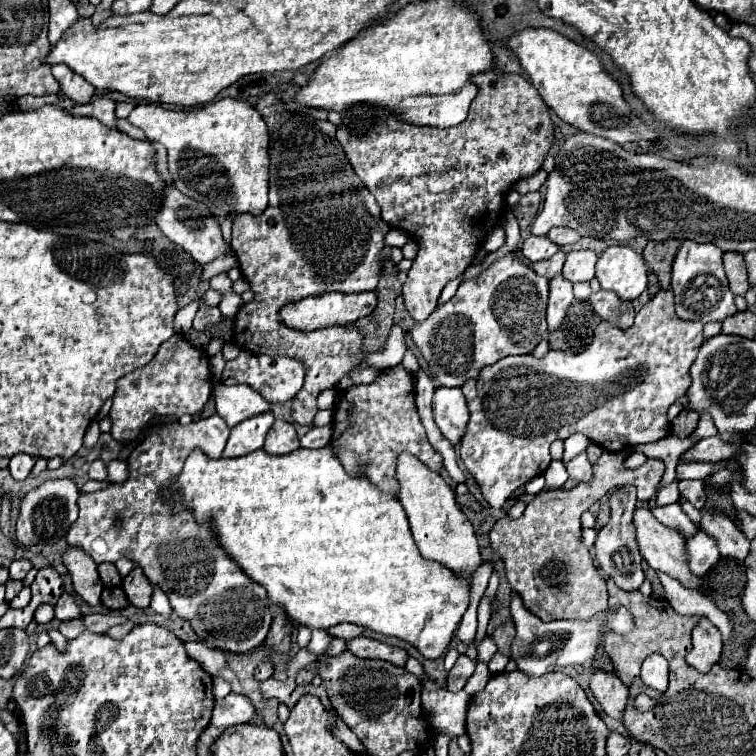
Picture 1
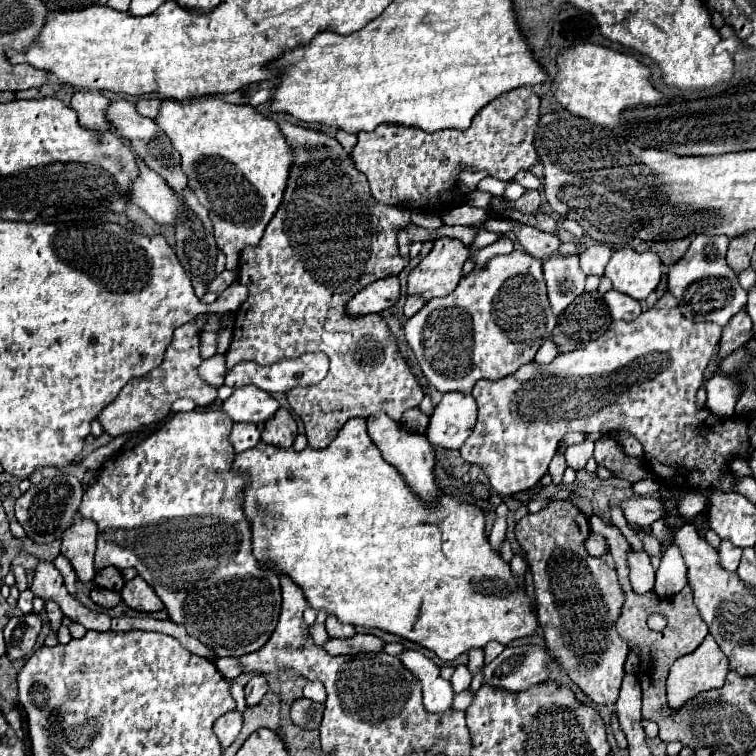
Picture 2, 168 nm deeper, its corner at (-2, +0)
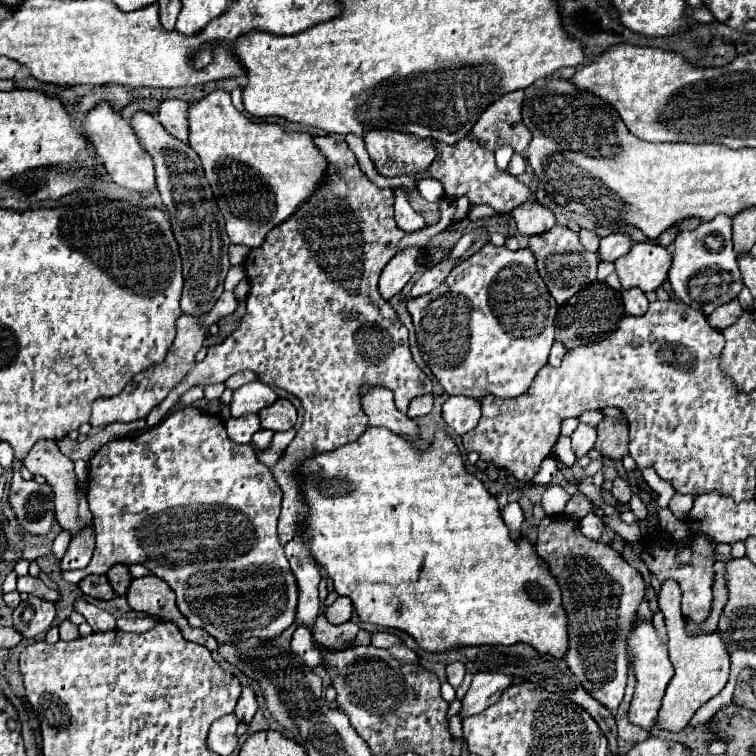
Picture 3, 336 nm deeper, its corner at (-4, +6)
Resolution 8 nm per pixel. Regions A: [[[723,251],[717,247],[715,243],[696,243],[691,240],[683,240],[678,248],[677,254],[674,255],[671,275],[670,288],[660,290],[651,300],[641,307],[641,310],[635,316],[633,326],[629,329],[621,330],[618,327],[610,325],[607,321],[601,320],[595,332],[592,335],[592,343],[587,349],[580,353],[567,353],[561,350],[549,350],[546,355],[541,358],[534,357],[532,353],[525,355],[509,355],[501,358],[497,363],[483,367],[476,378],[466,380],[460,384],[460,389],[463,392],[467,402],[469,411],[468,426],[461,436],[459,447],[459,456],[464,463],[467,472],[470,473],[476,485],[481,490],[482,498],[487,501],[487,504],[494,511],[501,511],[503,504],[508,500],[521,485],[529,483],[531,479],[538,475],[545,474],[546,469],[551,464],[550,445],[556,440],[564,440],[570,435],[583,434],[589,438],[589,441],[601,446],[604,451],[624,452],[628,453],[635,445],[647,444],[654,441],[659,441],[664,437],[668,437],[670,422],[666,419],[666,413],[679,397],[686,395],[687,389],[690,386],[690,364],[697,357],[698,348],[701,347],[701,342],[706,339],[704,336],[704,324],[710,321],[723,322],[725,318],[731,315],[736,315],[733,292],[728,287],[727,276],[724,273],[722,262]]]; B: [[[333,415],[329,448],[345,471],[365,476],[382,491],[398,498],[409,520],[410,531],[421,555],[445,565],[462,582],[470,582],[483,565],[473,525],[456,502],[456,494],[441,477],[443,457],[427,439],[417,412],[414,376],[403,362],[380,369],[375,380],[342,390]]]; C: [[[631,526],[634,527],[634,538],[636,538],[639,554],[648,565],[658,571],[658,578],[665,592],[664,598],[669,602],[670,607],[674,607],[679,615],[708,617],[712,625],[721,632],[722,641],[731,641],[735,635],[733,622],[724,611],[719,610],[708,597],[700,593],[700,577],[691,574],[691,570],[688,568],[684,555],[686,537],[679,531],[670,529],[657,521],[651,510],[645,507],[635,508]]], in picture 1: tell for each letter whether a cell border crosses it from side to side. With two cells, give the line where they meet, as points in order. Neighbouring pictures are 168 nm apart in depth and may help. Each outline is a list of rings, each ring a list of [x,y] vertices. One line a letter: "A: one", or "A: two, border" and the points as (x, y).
A: two, border (670, 287), (676, 314), (688, 320), (699, 320), (703, 324)
B: two, border (439, 474), (408, 452), (402, 452), (396, 461), (396, 479), (399, 483), (398, 498)
C: two, border (658, 572), (668, 573), (687, 587), (699, 590)

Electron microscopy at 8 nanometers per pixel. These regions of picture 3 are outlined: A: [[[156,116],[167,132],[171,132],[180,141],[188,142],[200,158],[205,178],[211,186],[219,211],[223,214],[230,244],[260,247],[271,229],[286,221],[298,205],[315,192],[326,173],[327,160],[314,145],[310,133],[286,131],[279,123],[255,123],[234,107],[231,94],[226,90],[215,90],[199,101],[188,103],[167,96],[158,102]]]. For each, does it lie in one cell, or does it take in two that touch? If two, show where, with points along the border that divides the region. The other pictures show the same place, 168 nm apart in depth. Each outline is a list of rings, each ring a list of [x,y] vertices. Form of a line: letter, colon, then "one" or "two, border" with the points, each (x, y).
A: two, border (187, 103), (185, 111), (188, 141)

